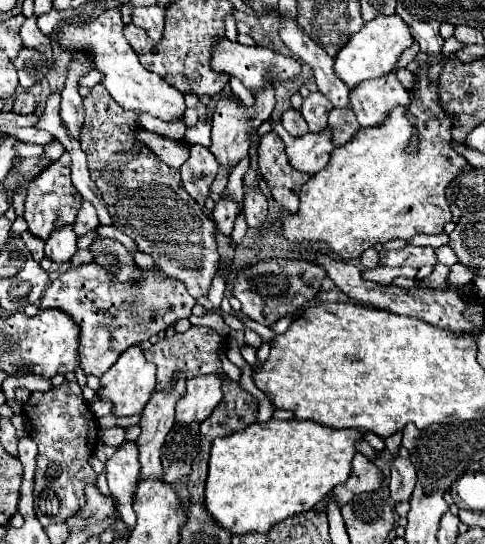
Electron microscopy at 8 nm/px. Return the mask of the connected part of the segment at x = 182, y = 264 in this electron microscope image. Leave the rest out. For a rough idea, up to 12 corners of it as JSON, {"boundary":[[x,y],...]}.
{"boundary":[[101,84],[79,142],[113,226],[207,296],[215,224]]}

